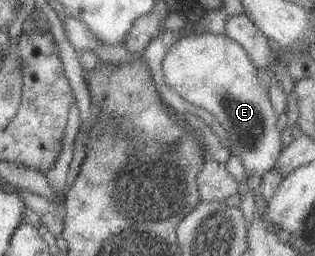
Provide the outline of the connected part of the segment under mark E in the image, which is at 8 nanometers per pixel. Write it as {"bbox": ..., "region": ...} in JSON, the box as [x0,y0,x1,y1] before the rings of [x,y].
{"bbox":[161,33,281,175],"region":[[[203,33],[179,39],[171,45],[161,61],[163,81],[168,89],[195,108],[209,112],[219,125],[225,127],[229,136],[225,139],[224,147],[231,155],[237,155],[241,160],[244,172],[263,175],[274,167],[275,159],[281,151],[281,133],[277,130],[277,116],[268,99],[266,89],[258,78],[258,69],[251,63],[247,52],[238,43],[223,34],[211,35]]]}

